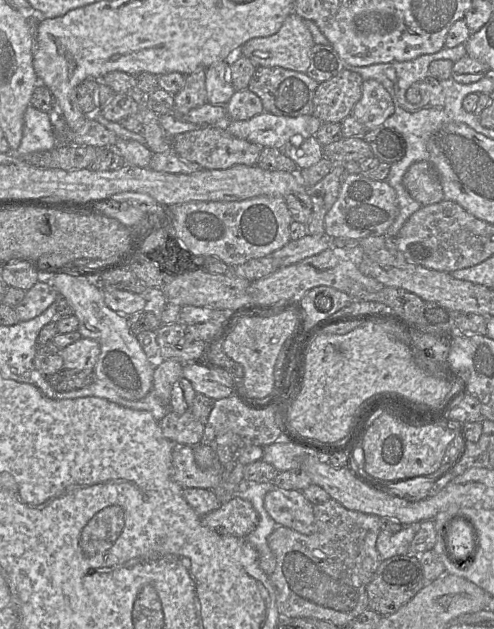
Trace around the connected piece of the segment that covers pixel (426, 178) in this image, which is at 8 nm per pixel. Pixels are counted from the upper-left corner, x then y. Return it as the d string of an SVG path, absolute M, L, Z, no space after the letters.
M430 161L413 163L402 179L410 196L422 206L444 200L444 192L438 175Z

